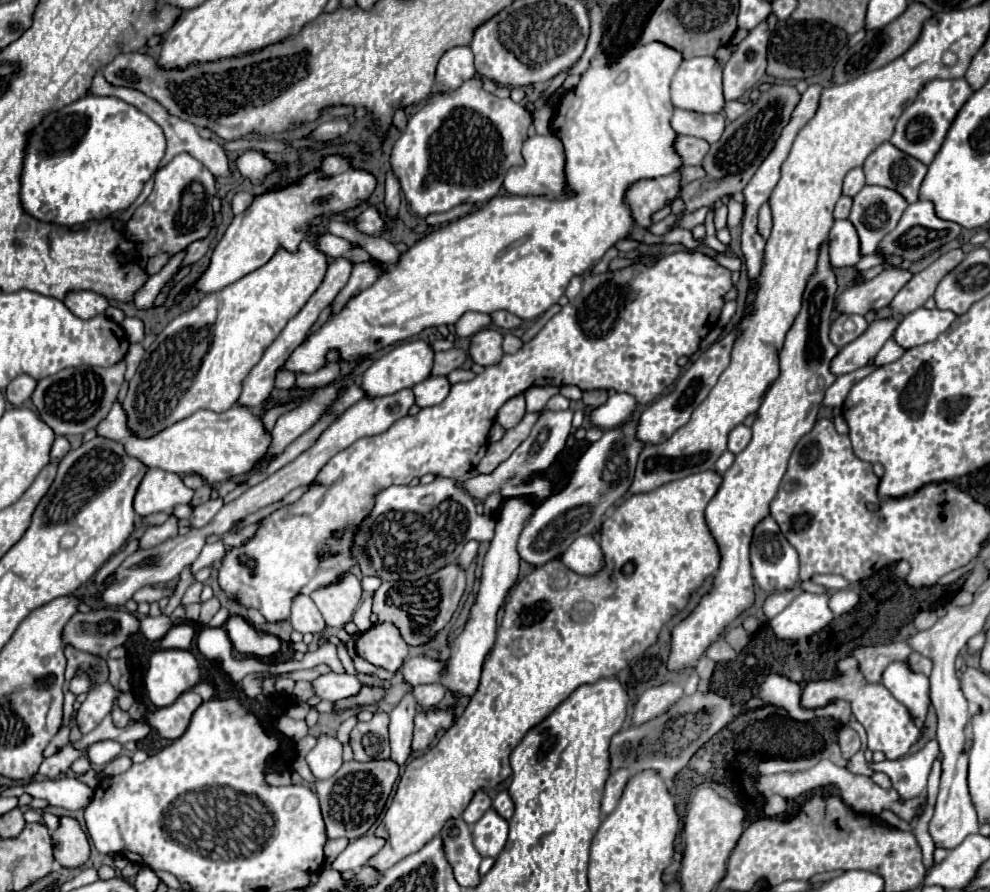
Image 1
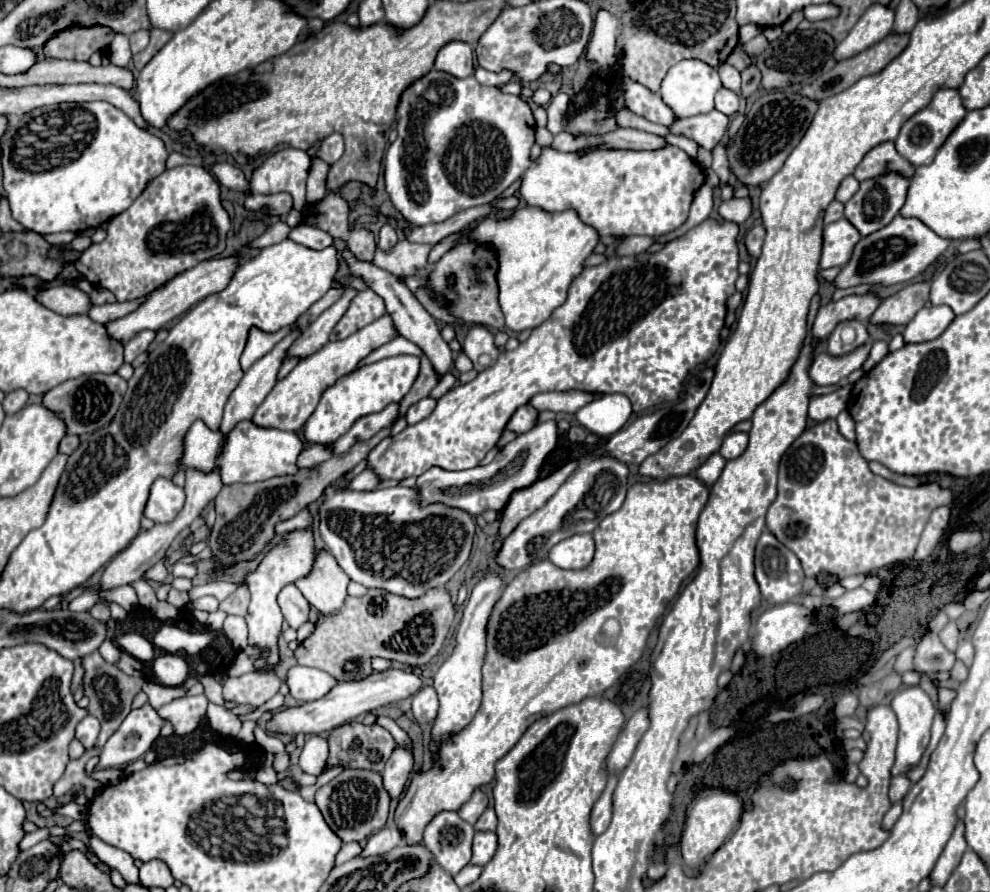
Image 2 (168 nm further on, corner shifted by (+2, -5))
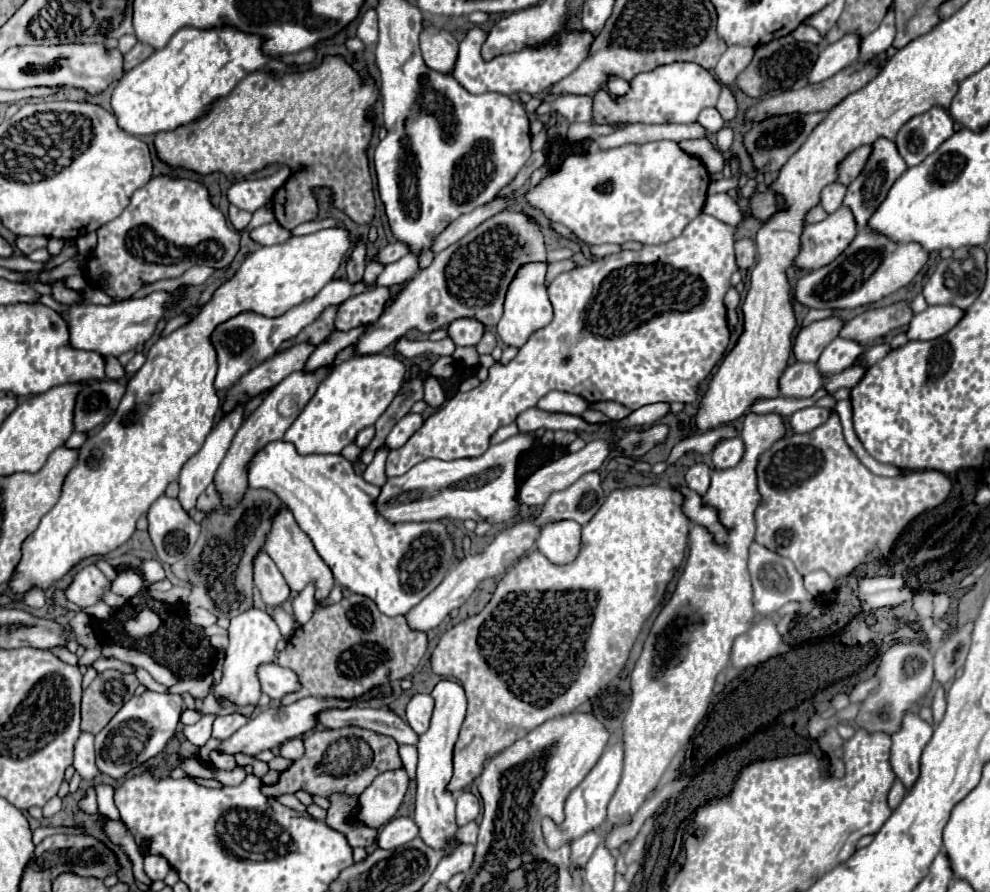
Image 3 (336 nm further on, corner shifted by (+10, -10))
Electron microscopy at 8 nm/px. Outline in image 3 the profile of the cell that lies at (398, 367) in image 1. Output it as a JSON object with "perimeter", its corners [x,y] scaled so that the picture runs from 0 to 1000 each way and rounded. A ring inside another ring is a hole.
{"perimeter":[[[360,398],[352,405],[339,409],[327,427],[321,432],[317,445],[311,450],[307,461],[301,465],[301,470],[293,476],[293,481],[287,488],[287,494],[295,497],[303,510],[315,510],[315,508],[343,508],[349,499],[358,497],[360,488],[368,481],[380,474],[380,470],[390,461],[390,456],[400,445],[400,438],[404,438],[408,429],[410,411],[400,402],[392,398]]]}

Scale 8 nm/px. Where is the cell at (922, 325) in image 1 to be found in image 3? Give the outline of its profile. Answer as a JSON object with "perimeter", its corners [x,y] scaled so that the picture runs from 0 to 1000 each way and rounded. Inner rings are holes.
{"perimeter":[[[962,342],[937,344],[935,349],[921,355],[915,376],[921,382],[947,380],[954,373],[958,373],[964,364],[968,364],[968,360],[974,355],[974,351],[976,349],[970,349],[970,344],[962,344]]]}

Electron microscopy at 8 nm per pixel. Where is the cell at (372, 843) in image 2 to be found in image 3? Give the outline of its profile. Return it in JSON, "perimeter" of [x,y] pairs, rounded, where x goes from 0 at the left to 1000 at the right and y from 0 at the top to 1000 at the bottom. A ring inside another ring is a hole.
{"perimeter":[[[398,916],[394,923],[390,923],[382,934],[382,950],[386,952],[398,952],[404,947],[410,947],[422,936],[422,927],[416,916]]]}

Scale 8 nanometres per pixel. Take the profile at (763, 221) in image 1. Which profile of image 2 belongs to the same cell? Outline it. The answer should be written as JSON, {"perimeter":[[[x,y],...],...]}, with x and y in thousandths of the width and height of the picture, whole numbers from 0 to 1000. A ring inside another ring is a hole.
{"perimeter":[[[762,253],[756,262],[754,262],[754,278],[756,278],[756,285],[766,289],[768,287],[768,280],[770,280],[770,271],[772,271],[772,265],[774,265],[774,258],[772,253]]]}

